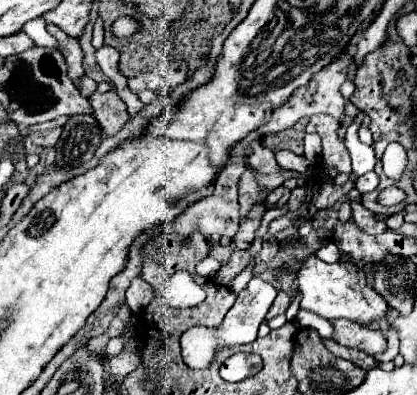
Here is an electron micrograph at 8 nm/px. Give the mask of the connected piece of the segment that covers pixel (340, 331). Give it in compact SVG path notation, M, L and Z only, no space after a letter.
M330 320L334 326L332 340L348 346L358 348L368 354L380 354L386 350L386 340L378 328L360 328L360 324L352 324L350 320Z

